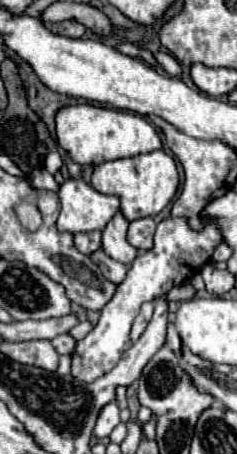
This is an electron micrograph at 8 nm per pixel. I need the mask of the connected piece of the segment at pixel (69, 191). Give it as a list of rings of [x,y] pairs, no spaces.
[[[69,178],[59,186],[61,214],[59,214],[59,232],[91,232],[103,230],[105,224],[119,210],[119,198],[97,192],[93,186],[83,180]]]

